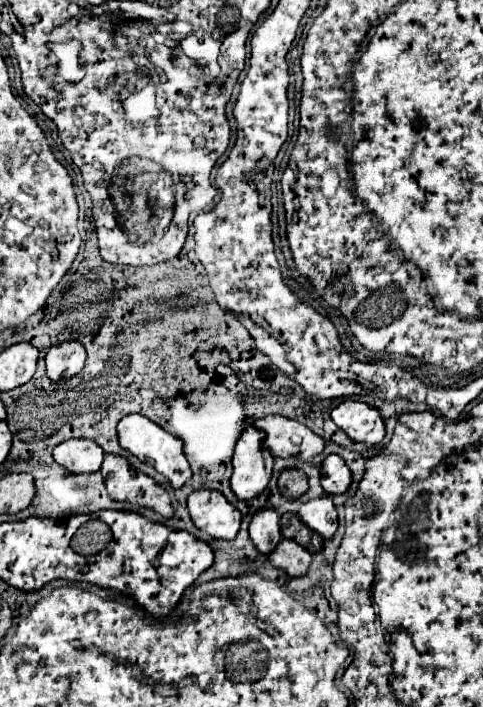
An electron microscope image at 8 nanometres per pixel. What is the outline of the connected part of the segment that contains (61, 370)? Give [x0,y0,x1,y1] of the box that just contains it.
[45,341,85,379]

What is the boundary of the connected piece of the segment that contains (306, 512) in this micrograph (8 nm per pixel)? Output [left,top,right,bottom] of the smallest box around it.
[299,497,337,539]

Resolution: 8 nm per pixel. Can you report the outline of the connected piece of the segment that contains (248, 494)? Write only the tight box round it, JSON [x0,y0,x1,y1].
[231,425,273,501]

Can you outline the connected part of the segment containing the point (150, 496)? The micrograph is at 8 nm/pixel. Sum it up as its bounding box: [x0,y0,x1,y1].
[101,455,173,517]

